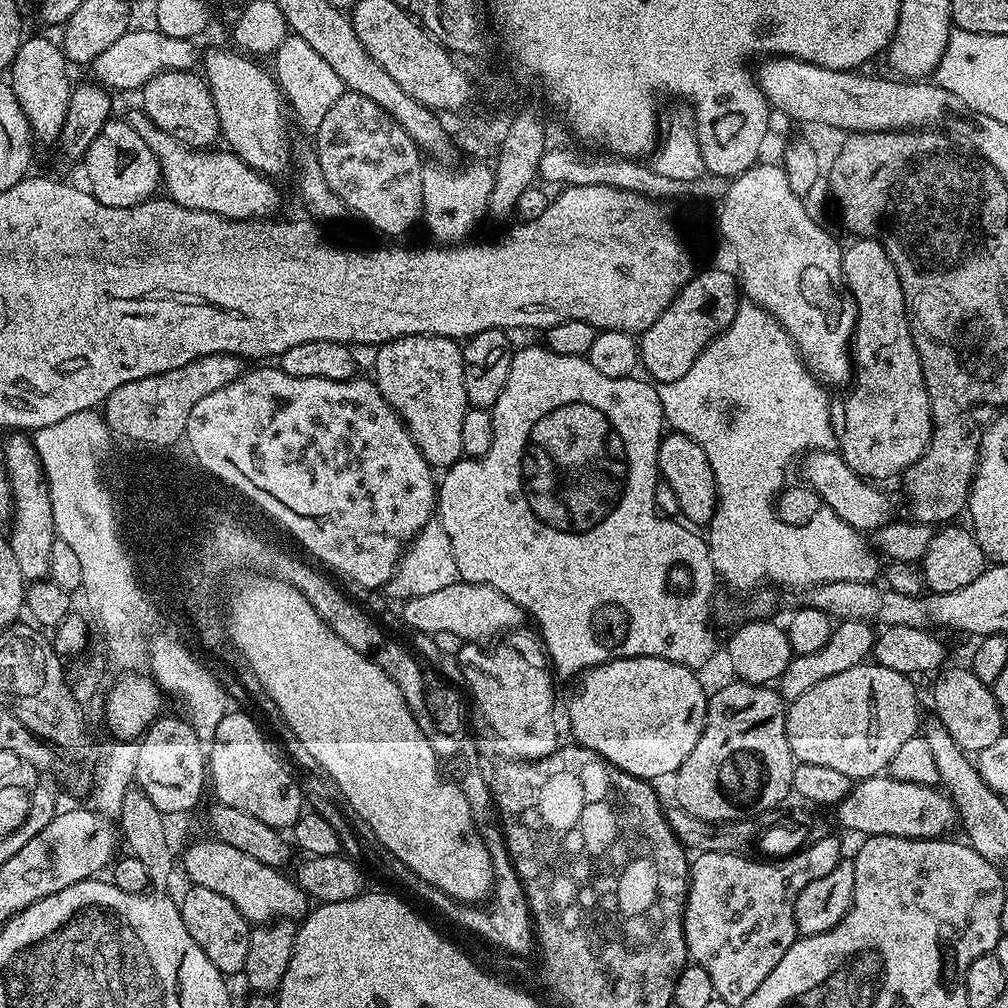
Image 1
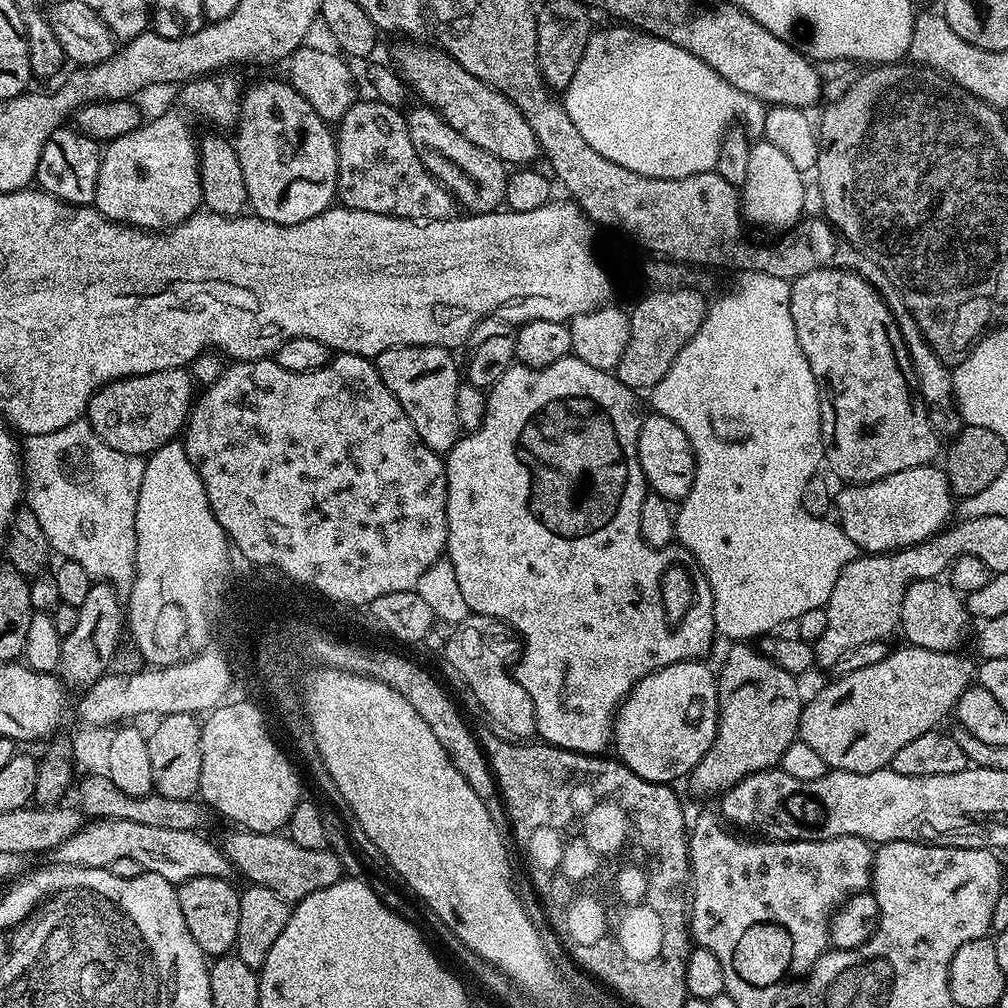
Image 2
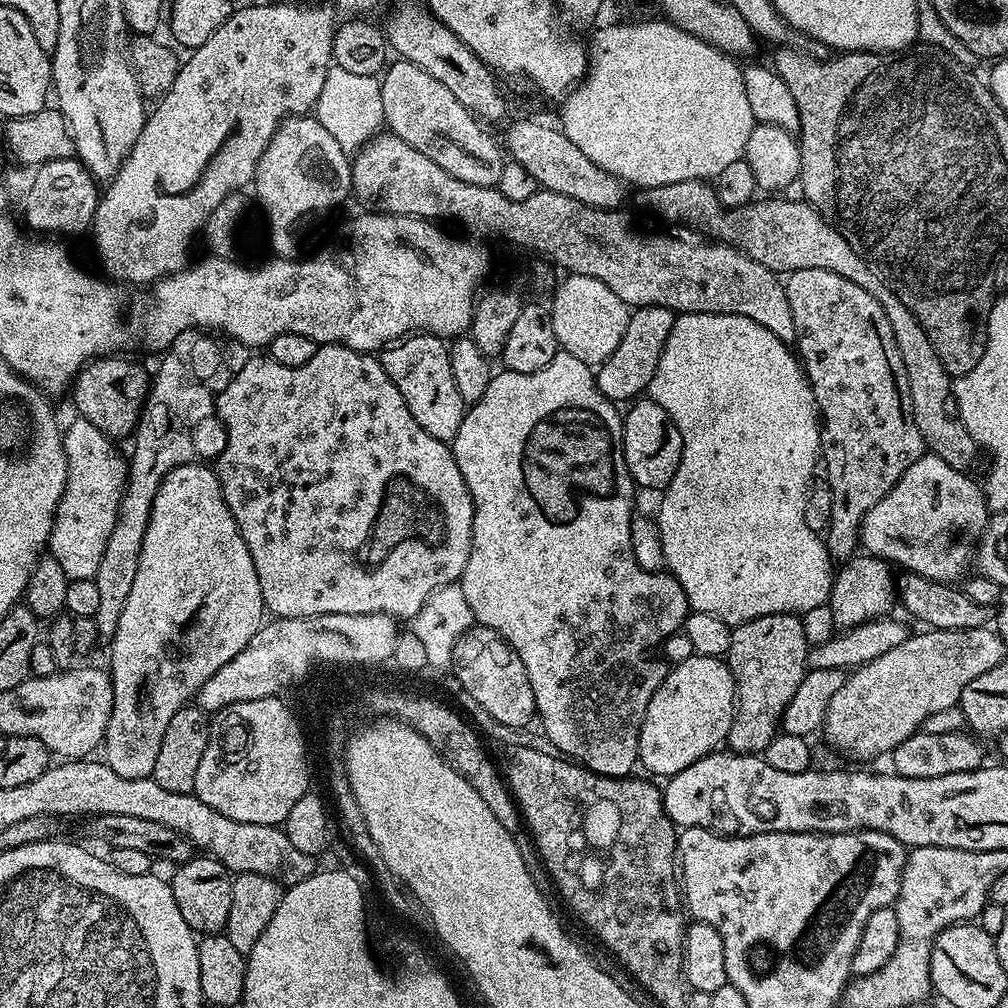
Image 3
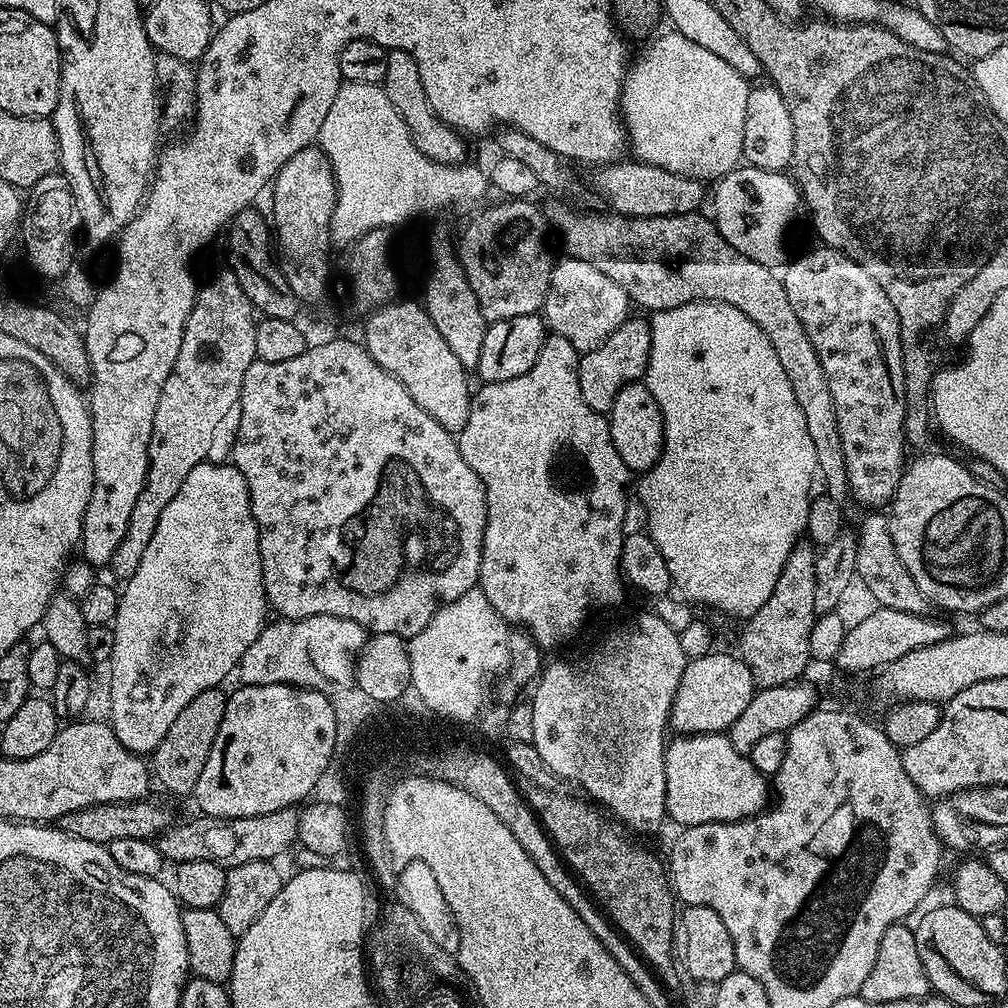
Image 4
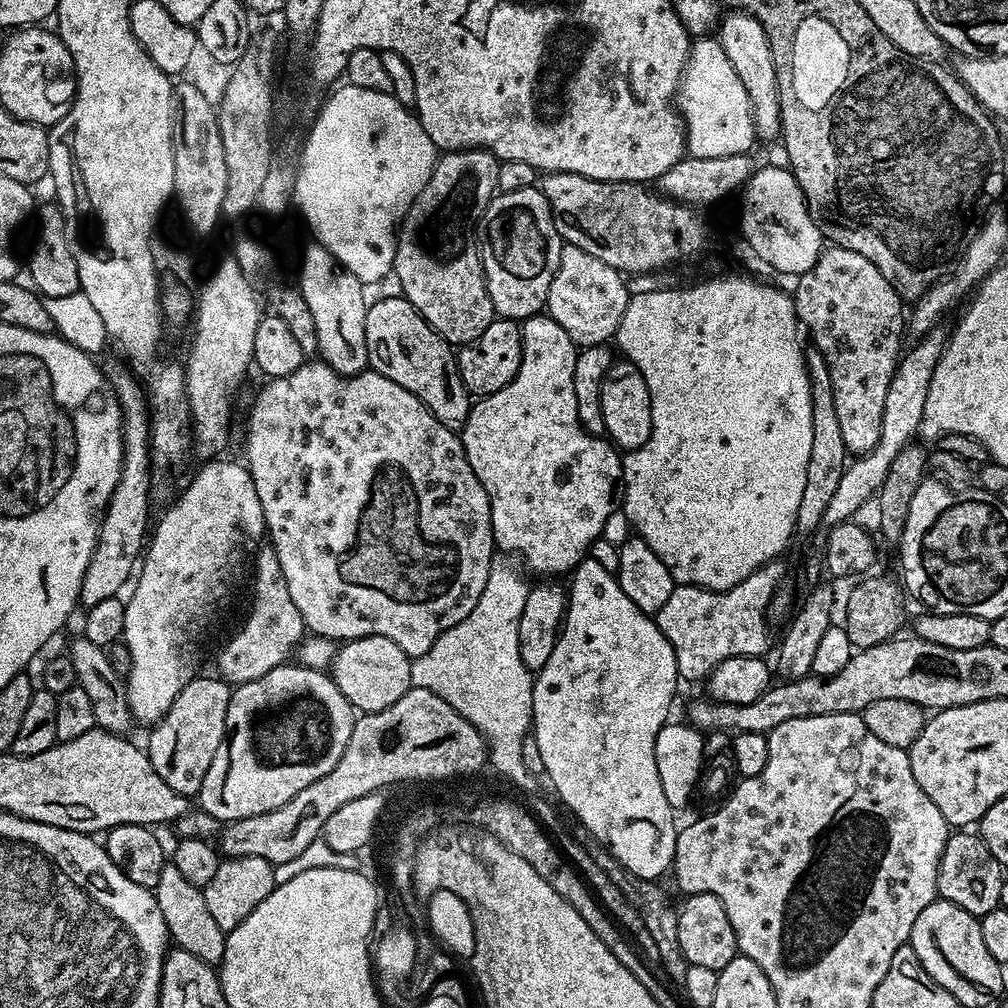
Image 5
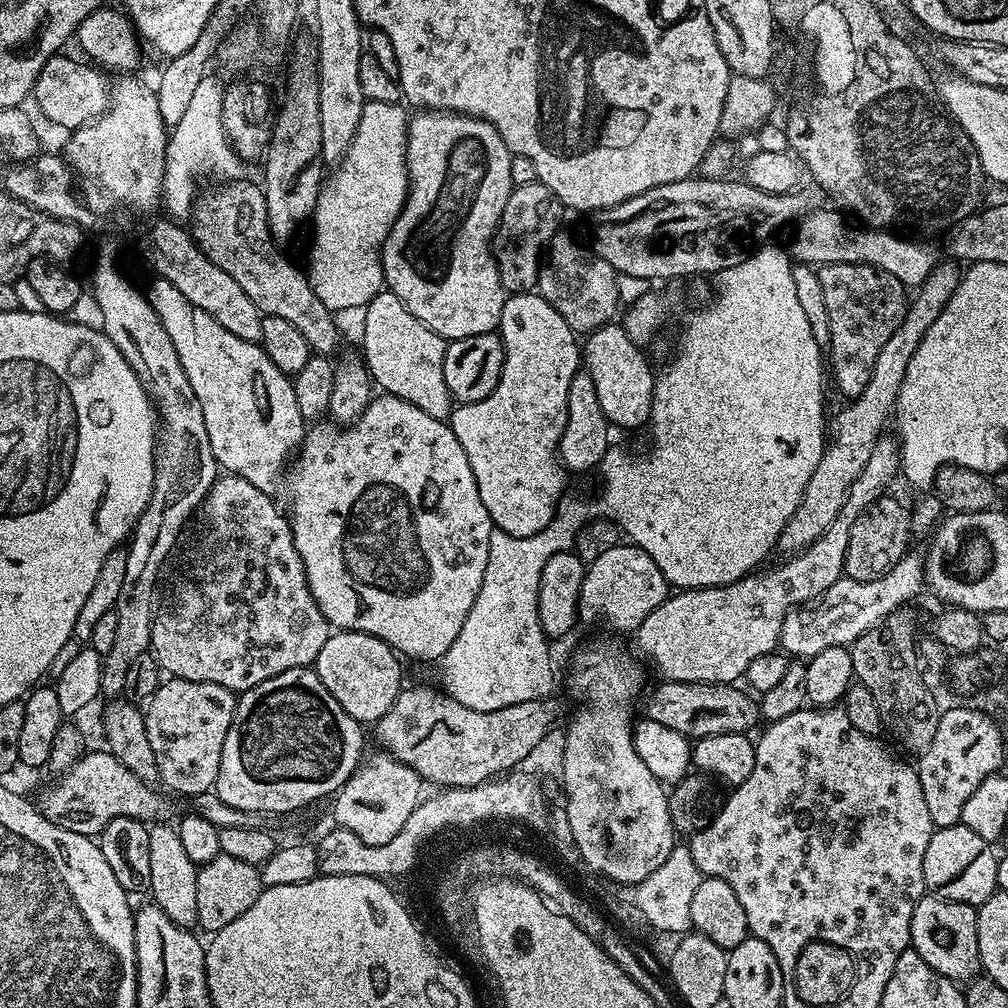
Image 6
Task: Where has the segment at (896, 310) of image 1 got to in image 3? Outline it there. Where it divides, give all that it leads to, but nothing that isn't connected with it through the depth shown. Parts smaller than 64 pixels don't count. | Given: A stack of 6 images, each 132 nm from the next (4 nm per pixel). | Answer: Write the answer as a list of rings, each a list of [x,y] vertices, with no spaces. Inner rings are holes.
[[[825,268],[791,273],[784,289],[790,302],[790,314],[794,314],[794,344],[800,347],[798,356],[816,399],[816,411],[821,422],[822,468],[828,471],[826,481],[833,492],[826,529],[828,552],[833,561],[847,562],[857,555],[860,527],[866,514],[870,514],[870,510],[886,498],[898,478],[926,454],[924,439],[922,434],[918,434],[918,426],[914,426],[906,366],[902,366],[902,354],[898,354],[898,342],[894,342],[894,330],[890,330],[890,321],[886,319],[883,306],[866,294],[862,286],[854,286],[850,278],[842,278],[842,274],[834,274]]]

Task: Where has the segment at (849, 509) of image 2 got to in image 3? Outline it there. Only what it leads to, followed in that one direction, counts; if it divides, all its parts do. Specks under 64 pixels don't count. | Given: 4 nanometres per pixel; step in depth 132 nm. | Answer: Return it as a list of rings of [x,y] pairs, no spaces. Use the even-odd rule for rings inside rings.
[[[925,454],[918,458],[918,462],[914,462],[914,466],[910,466],[910,470],[898,478],[886,498],[882,498],[882,502],[878,502],[878,506],[866,514],[860,527],[863,551],[870,556],[879,556],[881,560],[887,560],[893,565],[901,564],[901,569],[917,572],[928,580],[937,580],[943,584],[959,581],[969,571],[968,559],[971,556],[973,559],[990,519],[985,489],[981,485],[979,488],[970,476],[967,471],[959,472],[953,466],[946,466],[946,462],[937,456]]]

